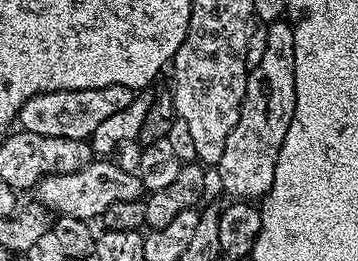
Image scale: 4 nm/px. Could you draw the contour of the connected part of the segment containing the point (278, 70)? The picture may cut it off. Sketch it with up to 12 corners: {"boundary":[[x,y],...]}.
{"boundary":[[266,27],[215,172],[260,201],[295,114],[295,34]]}

